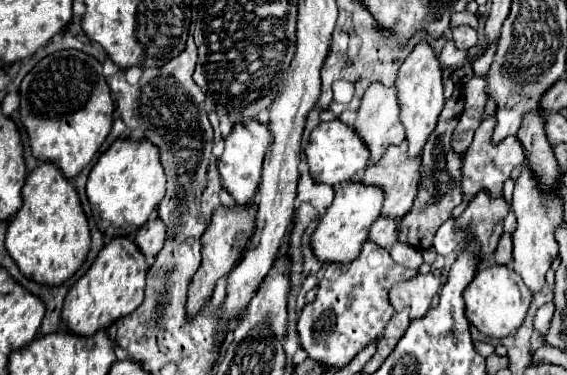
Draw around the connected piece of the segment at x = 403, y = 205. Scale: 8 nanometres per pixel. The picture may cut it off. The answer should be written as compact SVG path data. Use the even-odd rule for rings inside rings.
M403 141L401 145L391 145L379 163L365 169L361 181L367 185L379 185L385 191L385 205L381 211L383 215L401 219L411 209L417 197L417 189L419 189L419 177L421 177L419 167L421 167L421 155L407 157L407 141Z

